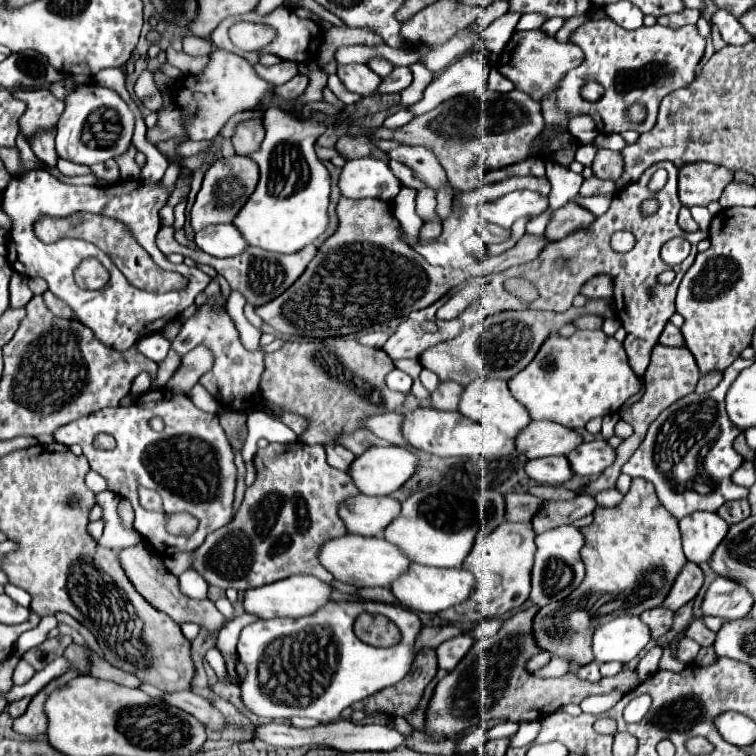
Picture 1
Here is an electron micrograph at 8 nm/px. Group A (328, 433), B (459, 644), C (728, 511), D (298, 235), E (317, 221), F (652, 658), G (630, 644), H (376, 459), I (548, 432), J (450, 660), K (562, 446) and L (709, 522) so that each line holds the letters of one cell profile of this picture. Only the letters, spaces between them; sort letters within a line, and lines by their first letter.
A
B J
C
D E
F
G
H
I K
L

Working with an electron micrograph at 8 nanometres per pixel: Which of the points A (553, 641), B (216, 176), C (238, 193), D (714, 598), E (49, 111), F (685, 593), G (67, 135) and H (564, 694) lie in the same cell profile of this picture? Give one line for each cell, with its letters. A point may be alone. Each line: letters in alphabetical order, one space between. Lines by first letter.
A
B C
D
E
F
G
H

